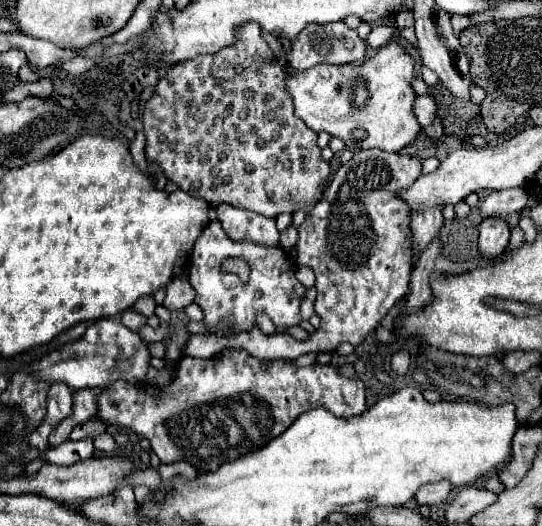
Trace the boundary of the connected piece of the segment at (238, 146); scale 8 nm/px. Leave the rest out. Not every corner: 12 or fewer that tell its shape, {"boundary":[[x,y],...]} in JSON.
{"boundary":[[253,20],[173,64],[147,162],[207,200],[311,214],[329,182]]}

